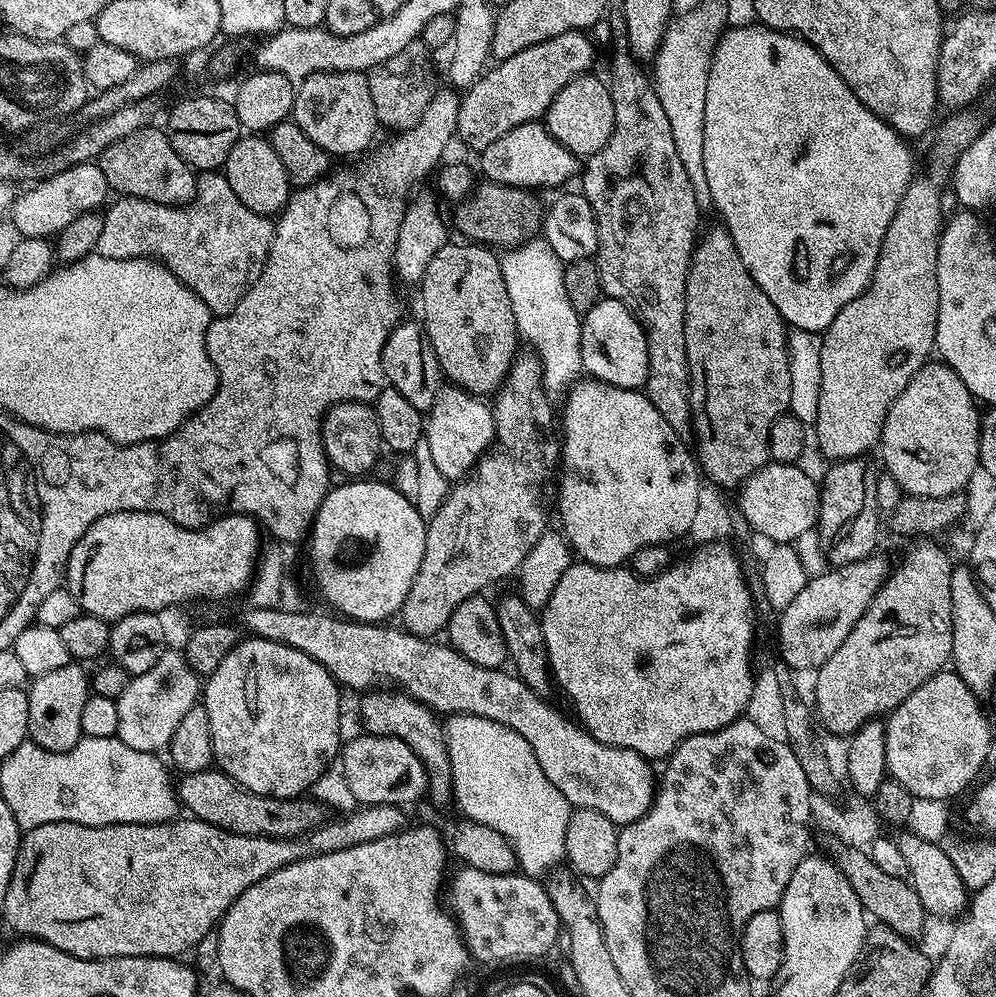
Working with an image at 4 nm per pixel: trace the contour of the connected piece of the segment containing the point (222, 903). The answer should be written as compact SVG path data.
M177 818L167 824L107 824L106 826L82 826L74 822L46 822L46 826L29 828L23 833L18 850L18 858L12 875L12 885L8 888L6 902L2 906L4 920L20 932L21 937L44 940L50 946L83 960L105 960L119 956L171 956L183 957L183 952L191 953L198 942L212 927L219 925L220 919L228 913L228 907L254 882L262 882L266 874L282 870L287 864L302 860L306 856L304 840L275 840L265 836L243 836L210 826L195 818Z

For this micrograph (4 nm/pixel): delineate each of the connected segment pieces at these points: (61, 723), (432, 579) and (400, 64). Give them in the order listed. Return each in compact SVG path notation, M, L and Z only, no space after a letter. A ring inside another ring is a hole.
M69 662L58 670L50 670L50 674L42 674L31 681L27 689L30 718L28 719L28 735L38 746L51 752L65 752L74 747L82 739L82 706L86 706L90 695L90 676L83 672L81 665Z
M525 350L525 352L521 351L516 359L513 360L512 369L508 371L508 377L506 377L503 384L501 384L500 391L495 393L494 401L496 400L496 404L493 403L491 405L492 417L496 423L496 437L492 439L491 446L489 446L487 452L481 456L476 467L449 491L440 509L427 521L426 527L428 533L426 534L426 546L422 554L422 562L418 566L418 574L406 594L406 602L402 609L402 617L404 616L403 627L407 629L407 631L413 632L415 636L432 638L435 637L435 632L443 633L450 622L450 614L454 614L454 610L458 610L458 606L462 606L462 602L466 602L466 598L483 593L485 591L484 587L486 587L487 584L492 584L495 580L504 580L511 572L512 575L519 573L520 564L523 562L523 559L526 558L527 552L538 542L540 536L545 533L544 495L547 494L548 488L544 483L548 480L548 472L554 471L553 473L555 473L562 460L562 444L558 439L557 429L556 432L552 429L552 404L548 401L548 396L550 397L550 392L549 389L544 386L544 366L540 363L539 356L528 350Z
M423 39L410 42L410 46L402 50L402 54L394 54L367 73L370 95L373 98L374 110L381 125L392 130L413 128L422 118L426 106L438 90L432 85L432 60L425 51Z

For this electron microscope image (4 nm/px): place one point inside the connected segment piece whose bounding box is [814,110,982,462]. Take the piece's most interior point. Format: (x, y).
(878, 342)

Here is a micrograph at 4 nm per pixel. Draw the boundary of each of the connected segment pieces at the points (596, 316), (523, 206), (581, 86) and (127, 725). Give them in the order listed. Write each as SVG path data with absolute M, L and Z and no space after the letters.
M602 298L599 302L590 309L589 312L583 313L582 319L580 321L580 366L581 369L589 377L595 380L601 380L606 382L610 386L618 386L619 388L635 388L637 390L643 389L648 383L648 343L646 342L646 332L641 326L636 313L631 312L627 304L618 302L617 300L610 300L607 298Z
M477 183L467 198L455 205L454 228L464 235L461 237L477 244L507 250L515 248L517 244L525 244L541 231L546 208L545 205L540 205L540 200L536 197L539 195L535 191L505 184L483 183Z
M593 74L576 76L569 84L562 86L558 94L550 102L546 123L550 134L566 146L578 158L593 156L610 138L614 130L614 102L612 90L607 83L604 84Z
M164 651L160 661L154 666L150 666L150 670L146 670L146 674L131 677L126 690L122 690L122 694L115 700L118 706L118 730L116 736L126 746L132 747L133 750L157 754L163 753L174 736L174 730L178 728L178 722L182 722L182 718L186 718L188 711L197 707L198 701L201 699L201 677L197 676L195 670L184 660L183 651L172 651Z

